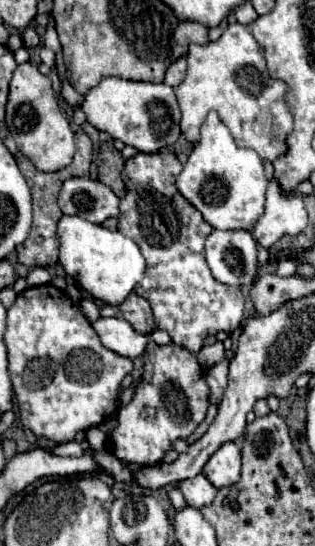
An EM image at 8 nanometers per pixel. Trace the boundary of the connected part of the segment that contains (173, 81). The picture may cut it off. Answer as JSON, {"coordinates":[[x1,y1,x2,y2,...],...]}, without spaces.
{"coordinates":[[179,57,173,65,169,65,169,69,165,73,165,83,171,87,177,87,185,79,185,71,187,71,187,59]]}

